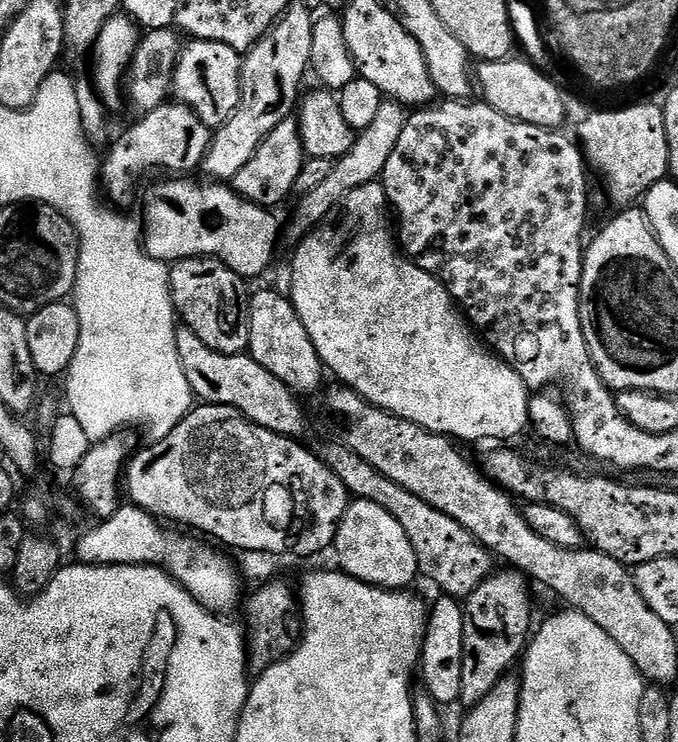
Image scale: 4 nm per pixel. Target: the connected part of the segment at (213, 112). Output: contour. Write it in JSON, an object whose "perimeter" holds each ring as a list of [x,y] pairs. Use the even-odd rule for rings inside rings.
{"perimeter":[[[197,40],[185,43],[172,75],[172,90],[175,99],[194,110],[210,129],[221,128],[234,114],[240,101],[241,53],[230,46],[213,40]]]}

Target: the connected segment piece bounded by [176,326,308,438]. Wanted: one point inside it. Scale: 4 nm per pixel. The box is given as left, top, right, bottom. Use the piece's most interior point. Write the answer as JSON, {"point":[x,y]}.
{"point":[237,381]}

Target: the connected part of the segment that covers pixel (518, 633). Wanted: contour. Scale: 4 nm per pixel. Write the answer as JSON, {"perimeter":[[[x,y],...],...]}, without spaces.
{"perimeter":[[[504,570],[508,572],[493,571],[491,576],[482,581],[475,590],[463,601],[464,610],[464,641],[462,642],[462,690],[459,703],[471,706],[482,702],[486,694],[503,676],[509,675],[512,663],[521,659],[522,653],[533,631],[532,624],[532,592],[530,581],[522,572]]]}

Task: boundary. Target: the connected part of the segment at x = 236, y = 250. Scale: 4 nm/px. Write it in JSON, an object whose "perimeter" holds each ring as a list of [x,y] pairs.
{"perimeter":[[[160,178],[157,184],[152,184],[144,192],[144,216],[142,215],[142,247],[149,256],[153,256],[156,260],[165,262],[175,262],[177,260],[191,260],[194,256],[206,256],[213,260],[221,260],[227,268],[234,270],[240,276],[251,278],[251,276],[260,276],[268,267],[271,269],[272,254],[276,250],[276,239],[282,236],[282,224],[276,221],[276,212],[267,208],[262,208],[258,204],[250,203],[246,198],[242,198],[238,193],[224,182],[203,182],[199,184],[196,180],[188,180],[192,178]]]}

